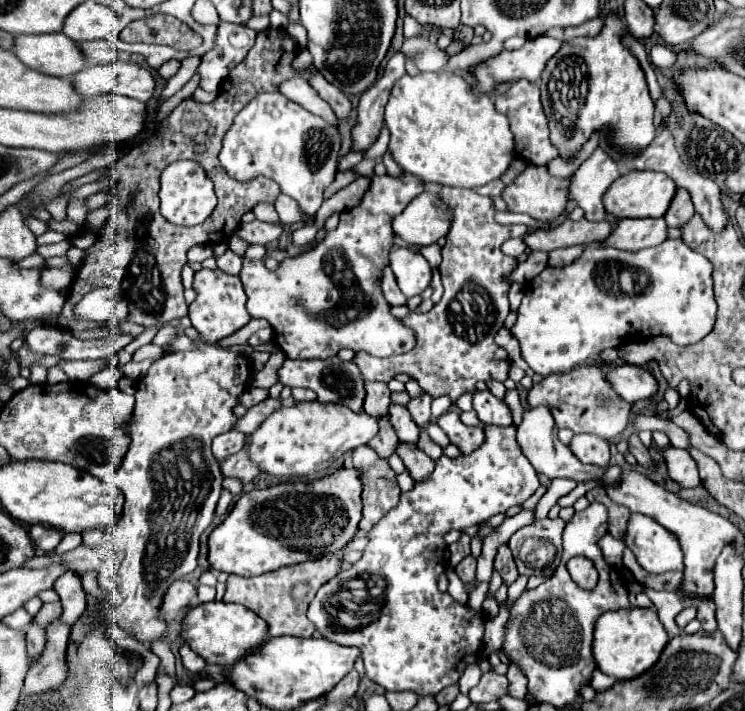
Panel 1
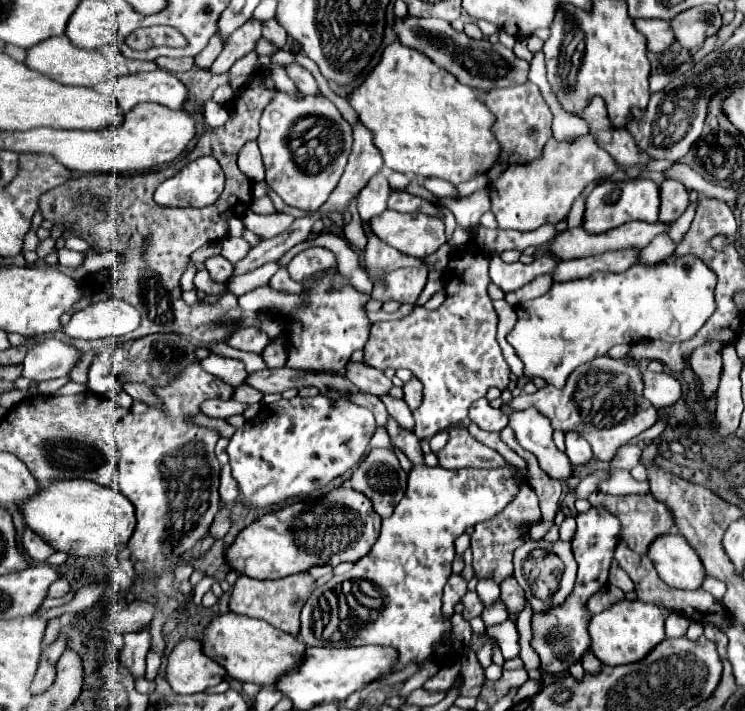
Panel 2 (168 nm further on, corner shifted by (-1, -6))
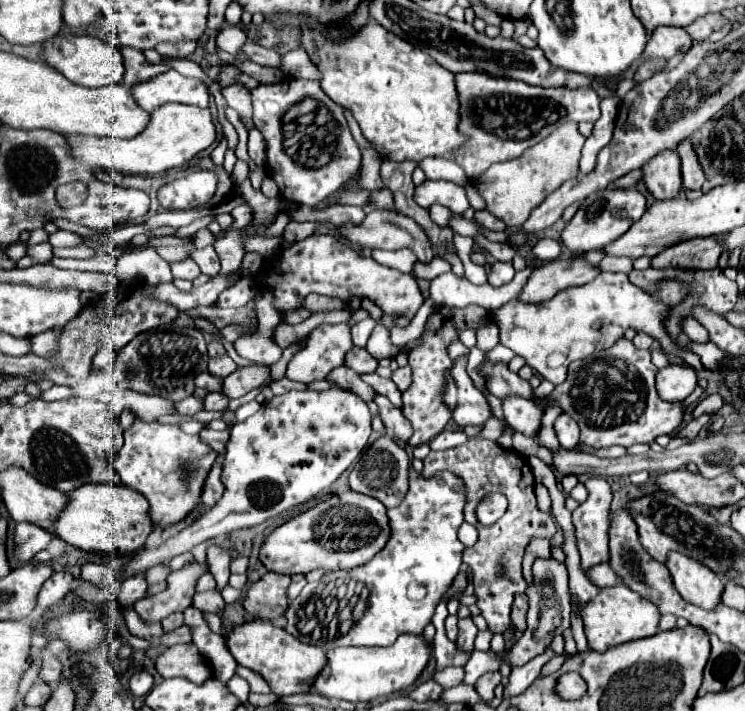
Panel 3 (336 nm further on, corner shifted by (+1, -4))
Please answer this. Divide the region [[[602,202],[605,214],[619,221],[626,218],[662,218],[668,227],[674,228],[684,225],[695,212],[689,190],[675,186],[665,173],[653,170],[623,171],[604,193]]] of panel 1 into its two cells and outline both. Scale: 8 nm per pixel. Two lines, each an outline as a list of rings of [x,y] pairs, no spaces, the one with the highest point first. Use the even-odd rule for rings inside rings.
[[[628,170],[611,184],[602,202],[605,214],[617,220],[626,218],[662,218],[667,212],[677,186],[665,173],[653,170]]]
[[[677,186],[671,204],[662,219],[665,220],[668,227],[679,228],[680,225],[684,225],[684,222],[689,221],[694,212],[695,208],[689,190]]]

